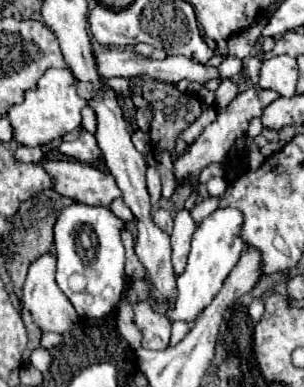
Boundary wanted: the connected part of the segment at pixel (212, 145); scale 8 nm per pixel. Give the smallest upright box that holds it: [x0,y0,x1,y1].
[173,88,279,184]

